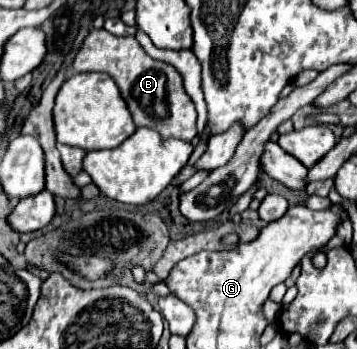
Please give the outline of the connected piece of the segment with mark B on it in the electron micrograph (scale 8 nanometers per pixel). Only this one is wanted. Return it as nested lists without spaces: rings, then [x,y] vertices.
[[[91,30],[89,38],[85,38],[75,62],[73,62],[75,72],[105,72],[111,78],[115,78],[115,84],[121,90],[121,96],[125,98],[135,124],[141,128],[153,128],[157,130],[163,138],[181,138],[191,142],[197,136],[197,112],[193,106],[193,100],[183,88],[183,78],[181,74],[159,60],[153,60],[141,44],[135,40],[135,36],[113,36],[107,30]]]

